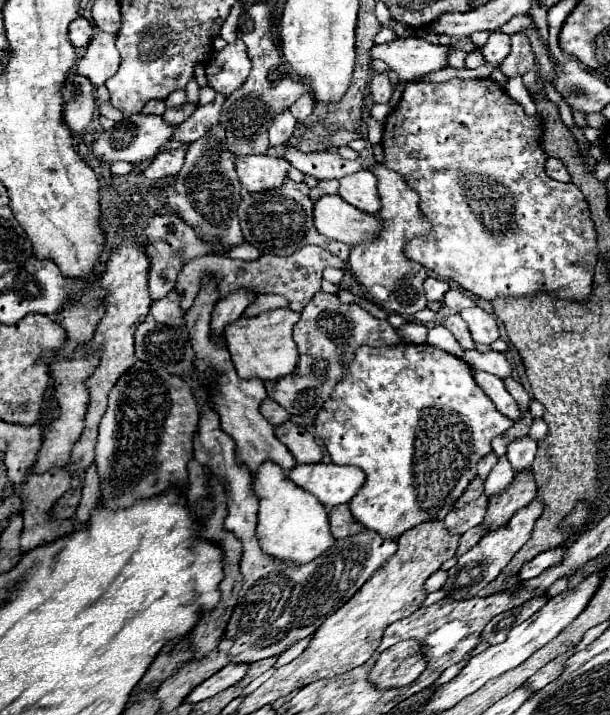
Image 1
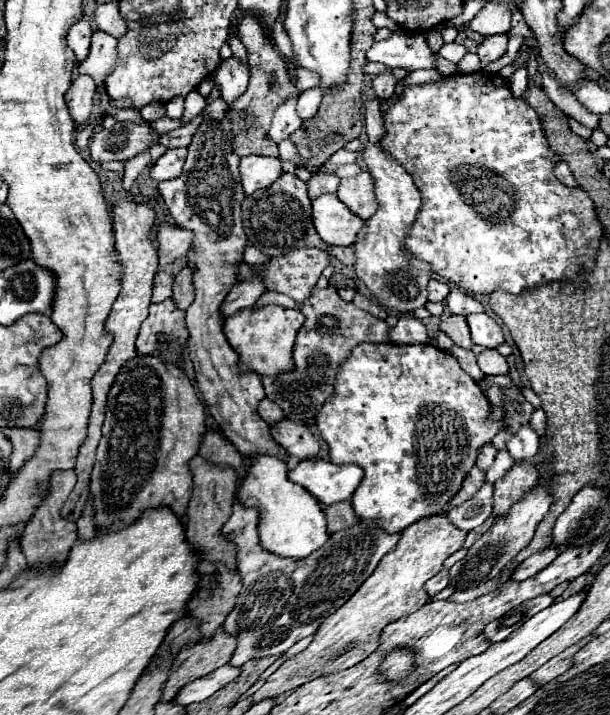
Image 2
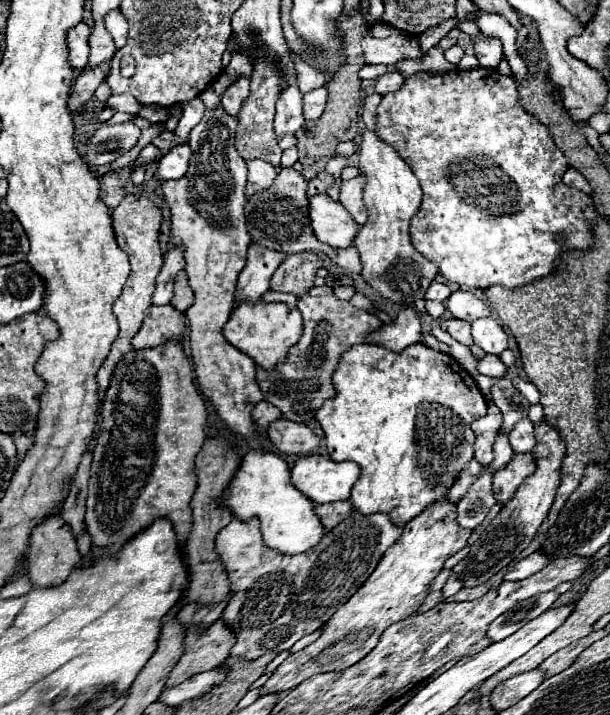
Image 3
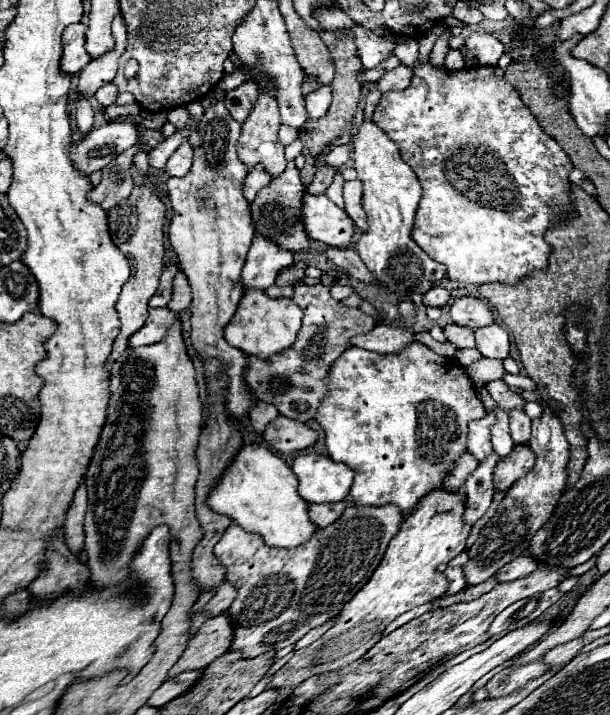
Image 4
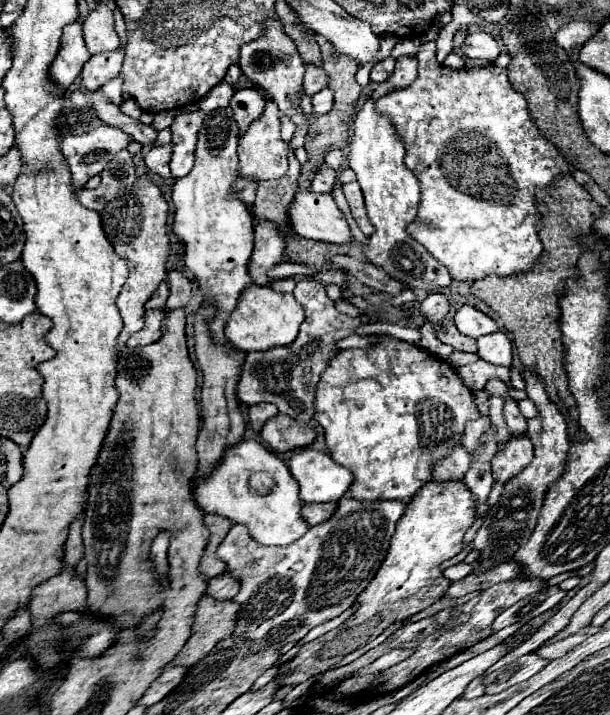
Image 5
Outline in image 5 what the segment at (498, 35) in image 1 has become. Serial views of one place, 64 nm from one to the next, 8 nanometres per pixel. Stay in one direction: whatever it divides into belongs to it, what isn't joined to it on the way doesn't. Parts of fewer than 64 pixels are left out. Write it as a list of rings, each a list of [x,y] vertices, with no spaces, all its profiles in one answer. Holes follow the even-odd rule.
[[[474,32],[466,36],[462,54],[466,58],[484,58],[488,62],[494,62],[494,58],[500,54],[500,44],[486,32]]]

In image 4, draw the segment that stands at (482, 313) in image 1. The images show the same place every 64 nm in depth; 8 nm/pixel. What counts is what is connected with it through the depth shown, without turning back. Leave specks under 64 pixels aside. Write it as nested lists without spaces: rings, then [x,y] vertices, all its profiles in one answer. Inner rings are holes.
[[[488,326],[476,330],[476,350],[484,358],[496,358],[504,360],[510,350],[510,336],[508,332],[500,330],[500,326]]]

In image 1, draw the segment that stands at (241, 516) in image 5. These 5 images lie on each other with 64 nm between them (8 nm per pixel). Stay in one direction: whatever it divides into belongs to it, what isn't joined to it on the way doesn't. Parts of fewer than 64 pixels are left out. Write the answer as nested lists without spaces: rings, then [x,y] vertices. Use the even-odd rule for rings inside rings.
[[[268,460],[256,472],[252,472],[252,492],[260,502],[256,534],[266,554],[278,560],[304,564],[334,544],[326,508],[316,500],[316,496],[292,484],[276,462]]]

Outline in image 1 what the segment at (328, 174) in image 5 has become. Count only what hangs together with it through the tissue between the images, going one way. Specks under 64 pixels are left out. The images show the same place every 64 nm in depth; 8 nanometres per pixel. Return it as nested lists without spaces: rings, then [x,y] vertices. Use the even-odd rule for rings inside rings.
[[[318,180],[316,188],[310,190],[310,198],[316,202],[324,194],[336,194],[338,192],[338,180]]]

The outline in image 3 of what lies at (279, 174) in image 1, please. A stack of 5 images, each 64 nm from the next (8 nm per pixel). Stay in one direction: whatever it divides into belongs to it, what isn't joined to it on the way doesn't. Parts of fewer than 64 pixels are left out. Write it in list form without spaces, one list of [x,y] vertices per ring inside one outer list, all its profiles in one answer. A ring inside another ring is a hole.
[[[250,160],[250,162],[246,162],[246,166],[248,166],[248,184],[246,184],[246,196],[248,198],[254,192],[272,186],[272,182],[278,176],[278,170],[264,160]]]

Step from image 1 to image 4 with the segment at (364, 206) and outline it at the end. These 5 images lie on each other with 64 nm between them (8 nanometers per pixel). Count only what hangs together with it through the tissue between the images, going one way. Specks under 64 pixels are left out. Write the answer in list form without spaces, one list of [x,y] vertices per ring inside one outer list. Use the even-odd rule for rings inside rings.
[[[352,180],[344,184],[344,200],[346,200],[346,212],[352,218],[352,222],[366,232],[366,214],[362,208],[362,182],[360,180]]]

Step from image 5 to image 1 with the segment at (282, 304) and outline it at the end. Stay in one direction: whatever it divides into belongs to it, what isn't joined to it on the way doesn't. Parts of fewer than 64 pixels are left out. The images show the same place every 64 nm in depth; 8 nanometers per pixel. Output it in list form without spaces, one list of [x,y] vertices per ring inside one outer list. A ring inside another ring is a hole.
[[[278,308],[268,310],[258,316],[242,316],[236,322],[228,324],[224,330],[226,346],[232,354],[232,362],[240,378],[262,378],[262,380],[278,380],[286,374],[292,374],[298,362],[298,348],[292,340],[292,328],[300,320],[300,312]]]

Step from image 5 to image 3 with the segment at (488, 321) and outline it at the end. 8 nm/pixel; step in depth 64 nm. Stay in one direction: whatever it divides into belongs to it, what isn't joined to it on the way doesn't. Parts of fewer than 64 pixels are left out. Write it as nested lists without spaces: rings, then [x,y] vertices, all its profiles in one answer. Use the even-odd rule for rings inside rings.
[[[464,290],[452,292],[446,308],[454,318],[466,320],[466,322],[474,322],[476,318],[488,318],[492,314],[492,310],[488,308],[488,304],[484,300],[480,300],[472,292],[464,292]]]

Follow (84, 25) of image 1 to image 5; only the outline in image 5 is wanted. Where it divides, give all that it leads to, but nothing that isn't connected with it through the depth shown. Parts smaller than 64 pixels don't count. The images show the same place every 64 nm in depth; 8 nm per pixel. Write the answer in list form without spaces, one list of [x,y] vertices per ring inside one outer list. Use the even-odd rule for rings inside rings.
[[[78,22],[64,26],[60,50],[52,62],[52,82],[56,82],[56,86],[60,86],[60,90],[66,94],[88,58],[90,52],[86,50],[82,38],[82,26]]]

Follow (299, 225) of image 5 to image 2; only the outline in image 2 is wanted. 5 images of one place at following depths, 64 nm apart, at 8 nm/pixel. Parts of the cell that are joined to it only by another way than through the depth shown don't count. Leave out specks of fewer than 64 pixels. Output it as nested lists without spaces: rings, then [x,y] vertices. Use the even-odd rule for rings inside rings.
[[[322,194],[312,200],[312,218],[316,220],[318,236],[330,246],[354,244],[364,226],[364,220],[356,218],[336,194]]]

